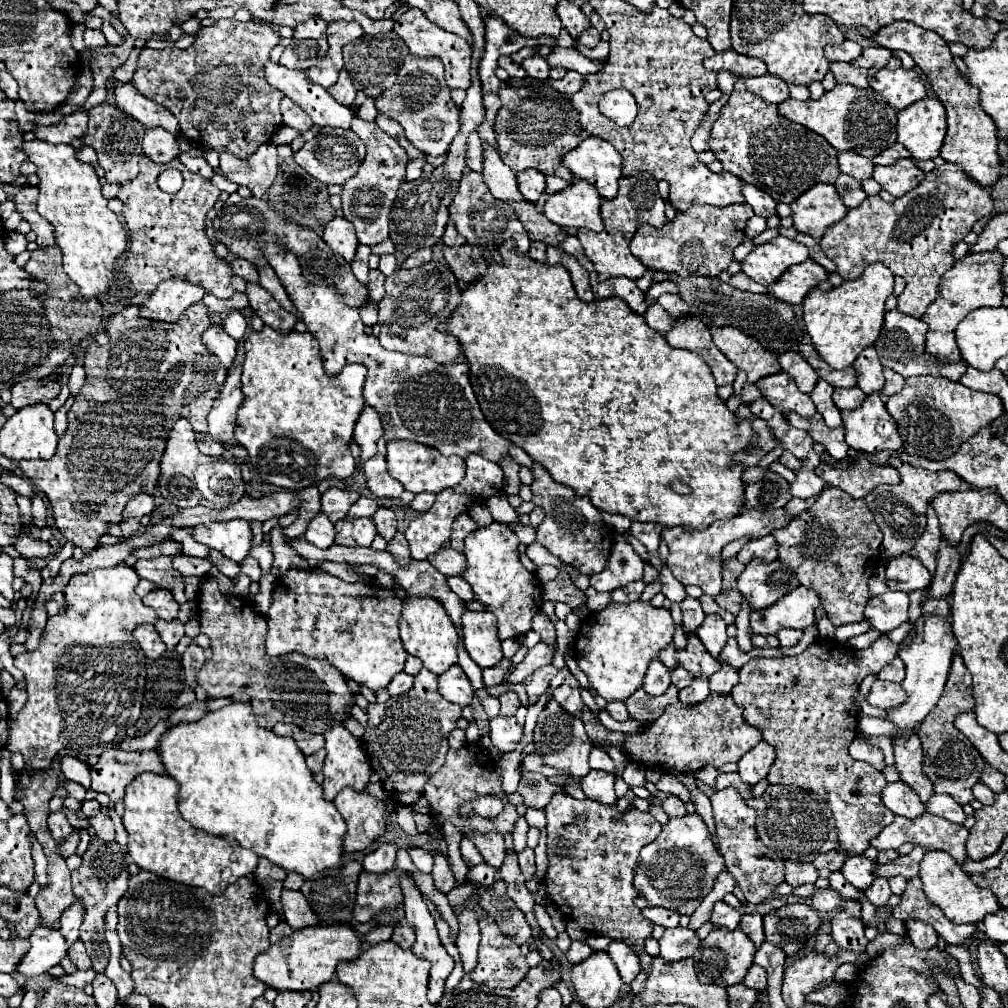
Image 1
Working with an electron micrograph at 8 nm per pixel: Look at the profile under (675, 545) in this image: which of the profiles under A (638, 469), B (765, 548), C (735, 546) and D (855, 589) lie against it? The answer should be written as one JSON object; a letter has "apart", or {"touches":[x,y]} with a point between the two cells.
{"A":{"touches":[707,526]},"B":{"touches":[761,536]},"C":{"touches":[731,541]},"D":{"touches":[782,527]}}

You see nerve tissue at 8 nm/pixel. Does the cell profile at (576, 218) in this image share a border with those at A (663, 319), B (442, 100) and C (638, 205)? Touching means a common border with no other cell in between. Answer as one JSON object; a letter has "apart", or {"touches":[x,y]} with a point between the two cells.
{"A":"apart","B":"apart","C":{"touches":[601,219]}}

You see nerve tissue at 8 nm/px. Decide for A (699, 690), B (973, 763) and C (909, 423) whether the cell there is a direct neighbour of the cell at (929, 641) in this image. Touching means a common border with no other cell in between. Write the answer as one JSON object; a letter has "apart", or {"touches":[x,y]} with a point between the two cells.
{"A":"apart","B":{"touches":[940,695]},"C":"apart"}

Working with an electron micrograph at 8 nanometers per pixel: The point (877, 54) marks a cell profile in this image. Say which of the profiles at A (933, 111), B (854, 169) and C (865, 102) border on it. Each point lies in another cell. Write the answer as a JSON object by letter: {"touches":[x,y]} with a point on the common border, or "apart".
{"A":"apart","B":"apart","C":"apart"}

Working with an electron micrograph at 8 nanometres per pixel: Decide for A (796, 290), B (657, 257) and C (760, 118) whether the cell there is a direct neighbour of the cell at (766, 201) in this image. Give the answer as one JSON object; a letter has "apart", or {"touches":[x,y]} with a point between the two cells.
{"A":"apart","B":{"touches":[750,206]},"C":{"touches":[761,189]}}

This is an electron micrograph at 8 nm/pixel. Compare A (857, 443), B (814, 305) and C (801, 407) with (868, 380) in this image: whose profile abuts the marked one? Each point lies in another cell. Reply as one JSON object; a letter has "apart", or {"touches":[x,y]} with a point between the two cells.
{"A":{"touches":[873,391]},"B":{"touches":[861,352]},"C":"apart"}

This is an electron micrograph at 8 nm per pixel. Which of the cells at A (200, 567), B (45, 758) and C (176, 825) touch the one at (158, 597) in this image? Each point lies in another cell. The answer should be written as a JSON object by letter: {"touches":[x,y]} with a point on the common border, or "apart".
{"A":"apart","B":{"touches":[150,607]},"C":"apart"}

